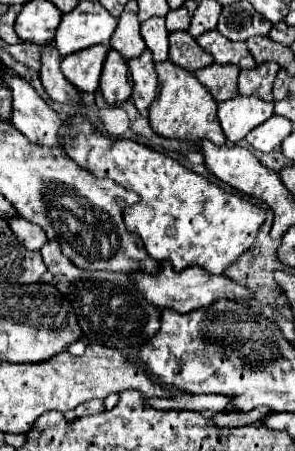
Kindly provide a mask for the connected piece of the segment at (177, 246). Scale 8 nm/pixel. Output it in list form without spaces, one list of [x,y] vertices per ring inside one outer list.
[[[70,117],[70,121],[64,123],[60,143],[66,155],[88,173],[108,177],[140,195],[140,201],[124,211],[126,227],[140,235],[144,249],[152,259],[170,261],[174,271],[200,265],[206,271],[224,273],[228,265],[252,247],[258,229],[266,219],[266,211],[250,199],[228,193],[206,177],[146,145],[102,135],[84,117]]]

